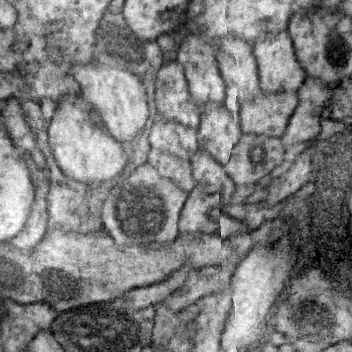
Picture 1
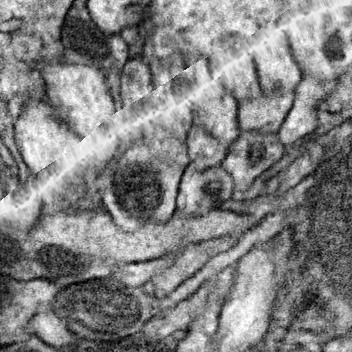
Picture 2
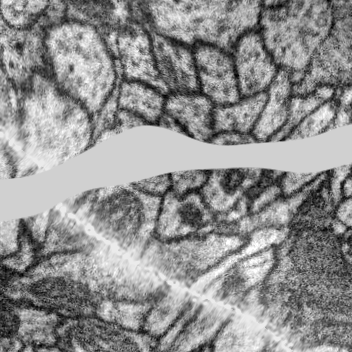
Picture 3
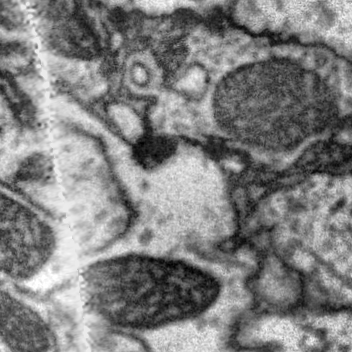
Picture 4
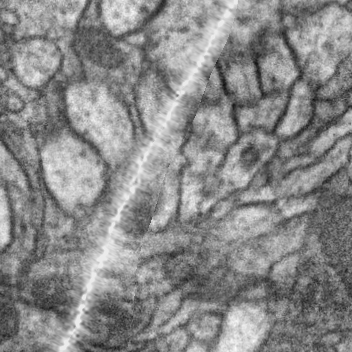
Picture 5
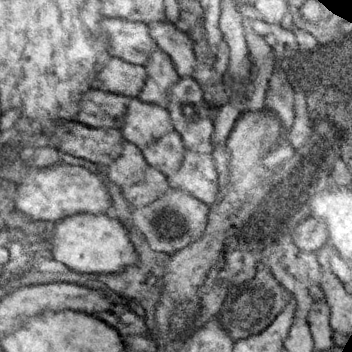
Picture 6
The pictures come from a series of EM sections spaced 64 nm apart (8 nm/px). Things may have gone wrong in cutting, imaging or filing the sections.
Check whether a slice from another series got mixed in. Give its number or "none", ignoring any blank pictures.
4

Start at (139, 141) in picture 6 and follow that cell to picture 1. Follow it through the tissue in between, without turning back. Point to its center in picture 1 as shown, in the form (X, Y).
(220, 134)

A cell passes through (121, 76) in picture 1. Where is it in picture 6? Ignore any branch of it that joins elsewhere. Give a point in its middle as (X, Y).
(56, 192)

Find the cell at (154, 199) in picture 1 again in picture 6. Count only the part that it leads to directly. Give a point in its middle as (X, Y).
(174, 221)

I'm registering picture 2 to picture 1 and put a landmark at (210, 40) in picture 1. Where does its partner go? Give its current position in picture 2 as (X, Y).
(174, 33)

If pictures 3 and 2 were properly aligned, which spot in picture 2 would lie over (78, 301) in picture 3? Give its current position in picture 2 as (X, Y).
(81, 266)

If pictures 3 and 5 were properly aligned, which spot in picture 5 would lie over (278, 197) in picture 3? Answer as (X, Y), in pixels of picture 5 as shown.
(298, 166)

